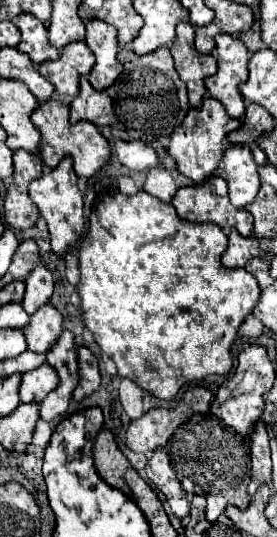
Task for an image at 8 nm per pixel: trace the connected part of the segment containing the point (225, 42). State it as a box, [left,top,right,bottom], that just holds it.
[204,34,248,118]

